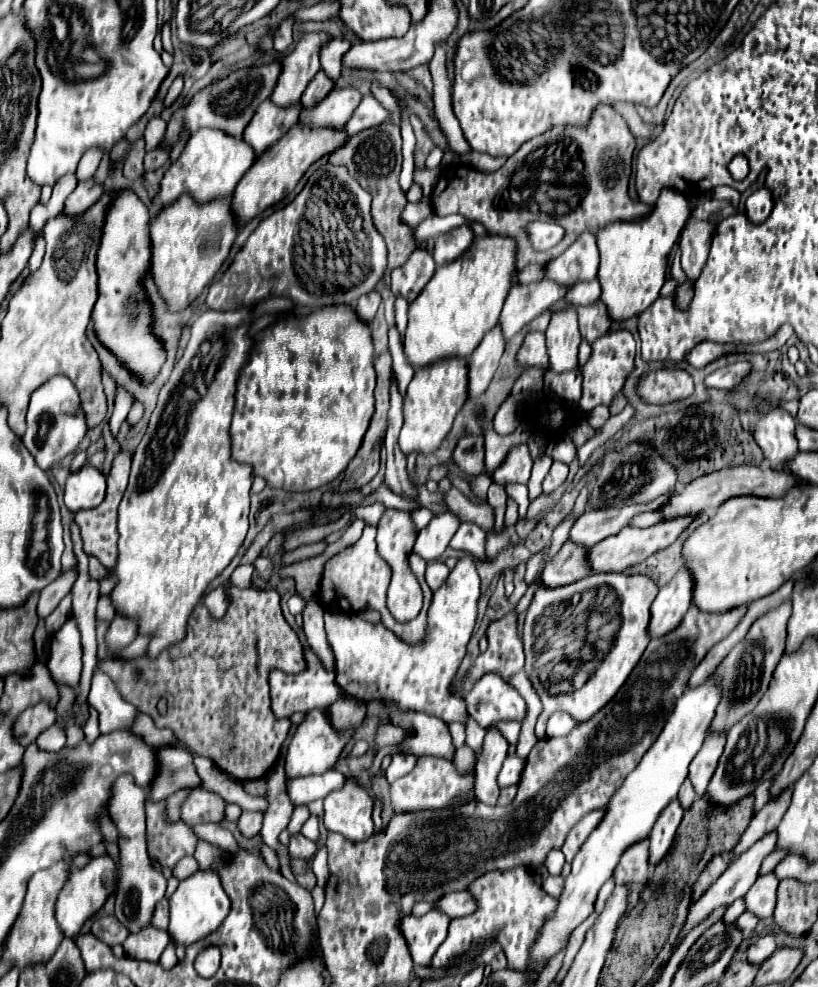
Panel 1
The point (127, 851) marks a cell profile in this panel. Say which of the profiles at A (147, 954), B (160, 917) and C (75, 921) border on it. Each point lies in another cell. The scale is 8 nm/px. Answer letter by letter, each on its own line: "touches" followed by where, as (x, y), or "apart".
A: touches (140, 930)
B: touches (154, 909)
C: touches (116, 880)

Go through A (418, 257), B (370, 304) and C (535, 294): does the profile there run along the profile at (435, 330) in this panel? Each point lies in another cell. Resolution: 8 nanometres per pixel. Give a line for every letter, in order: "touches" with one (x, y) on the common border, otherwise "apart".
A: touches (425, 285)
B: apart
C: touches (503, 304)

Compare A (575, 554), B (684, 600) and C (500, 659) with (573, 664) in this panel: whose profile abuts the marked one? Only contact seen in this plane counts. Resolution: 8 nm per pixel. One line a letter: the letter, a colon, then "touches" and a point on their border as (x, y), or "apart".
A: touches (566, 584)
B: touches (650, 614)
C: touches (523, 651)

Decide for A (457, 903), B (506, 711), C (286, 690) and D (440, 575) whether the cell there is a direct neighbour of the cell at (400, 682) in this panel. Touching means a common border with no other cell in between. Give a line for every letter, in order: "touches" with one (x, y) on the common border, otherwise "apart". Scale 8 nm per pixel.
A: apart
B: touches (465, 706)
C: touches (338, 686)
D: touches (444, 582)

